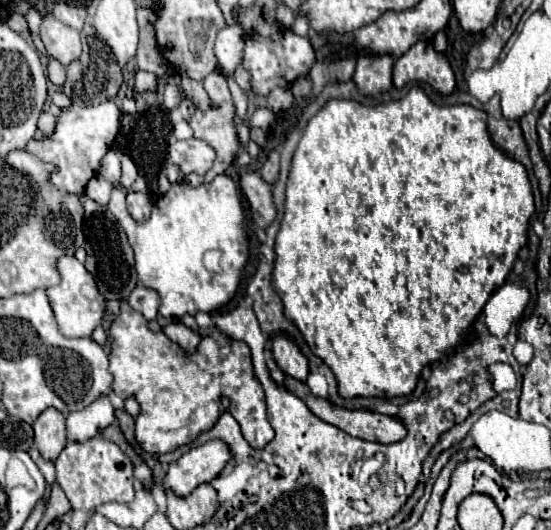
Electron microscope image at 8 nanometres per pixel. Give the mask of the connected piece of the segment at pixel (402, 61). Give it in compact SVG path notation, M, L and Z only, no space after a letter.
M418 42L404 56L394 60L394 86L402 88L410 80L424 80L438 94L448 96L456 88L454 72L446 56L438 54L432 44Z

